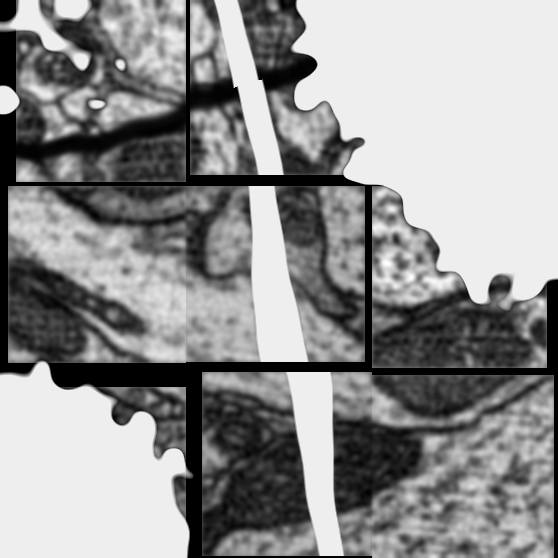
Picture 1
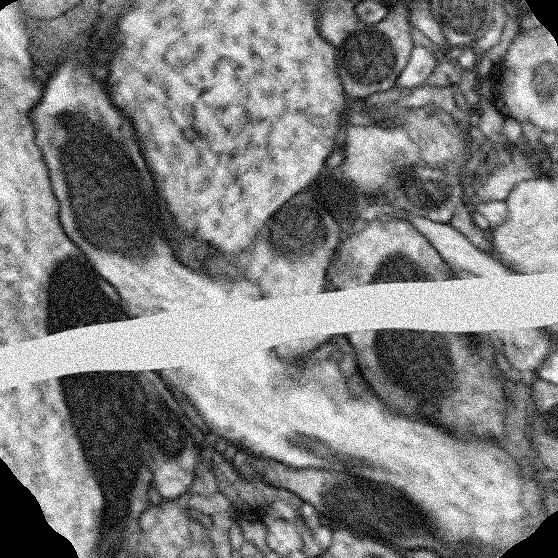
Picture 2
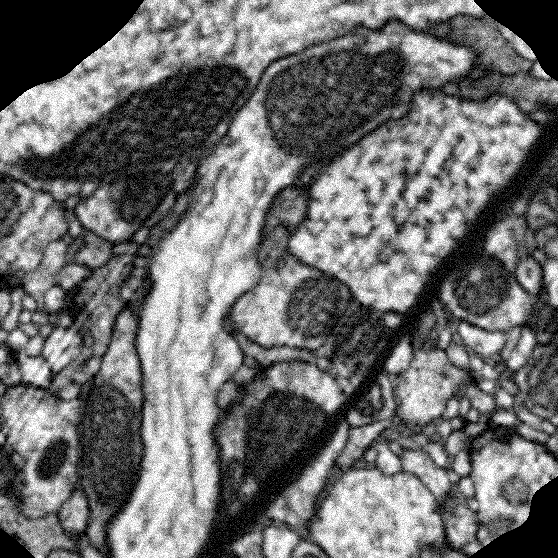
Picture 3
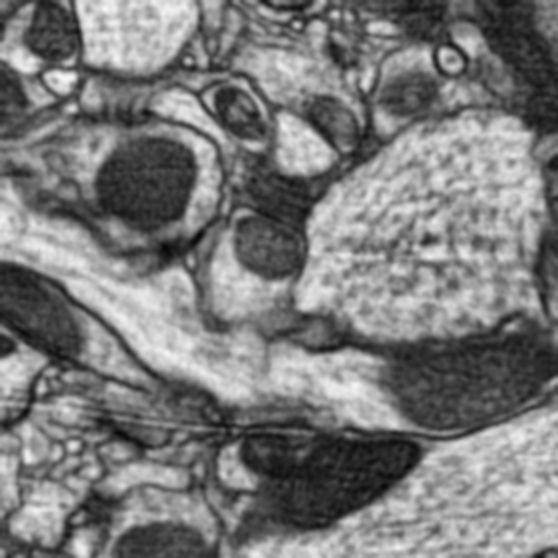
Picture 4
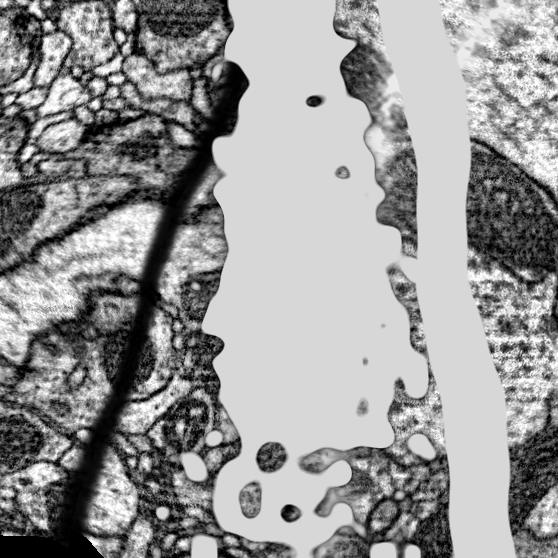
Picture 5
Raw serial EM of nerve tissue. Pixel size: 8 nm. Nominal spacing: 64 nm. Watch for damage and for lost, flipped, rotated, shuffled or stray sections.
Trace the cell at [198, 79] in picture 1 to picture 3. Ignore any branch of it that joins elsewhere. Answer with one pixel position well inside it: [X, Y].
[389, 463]

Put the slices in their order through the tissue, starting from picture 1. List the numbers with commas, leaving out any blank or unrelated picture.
1, 2, 3, 4, 5

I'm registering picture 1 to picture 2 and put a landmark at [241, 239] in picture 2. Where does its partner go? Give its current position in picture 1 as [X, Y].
[329, 267]

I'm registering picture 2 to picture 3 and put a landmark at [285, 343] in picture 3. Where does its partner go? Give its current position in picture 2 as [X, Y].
[324, 268]

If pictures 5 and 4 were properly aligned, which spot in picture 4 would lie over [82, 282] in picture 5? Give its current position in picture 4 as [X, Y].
[96, 266]

